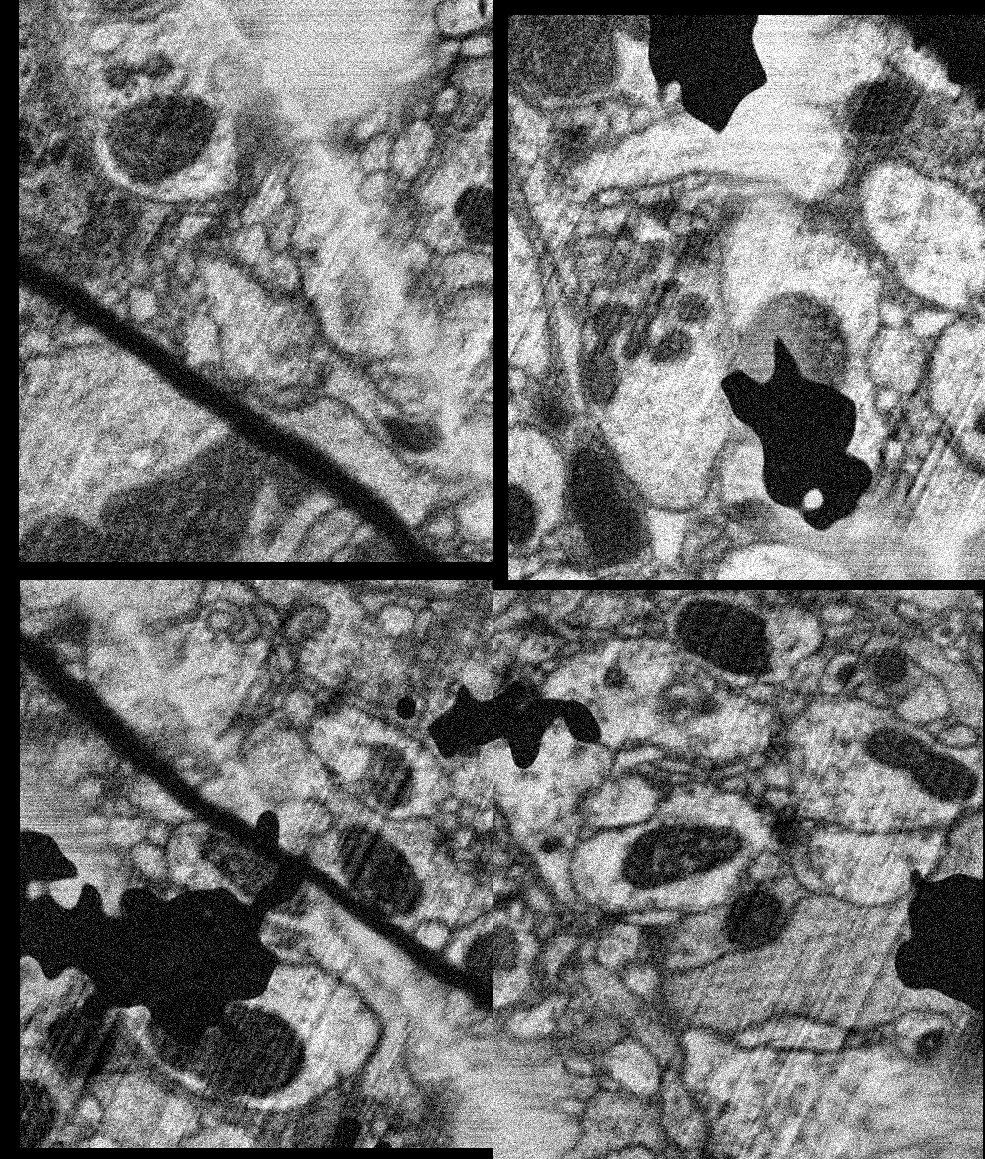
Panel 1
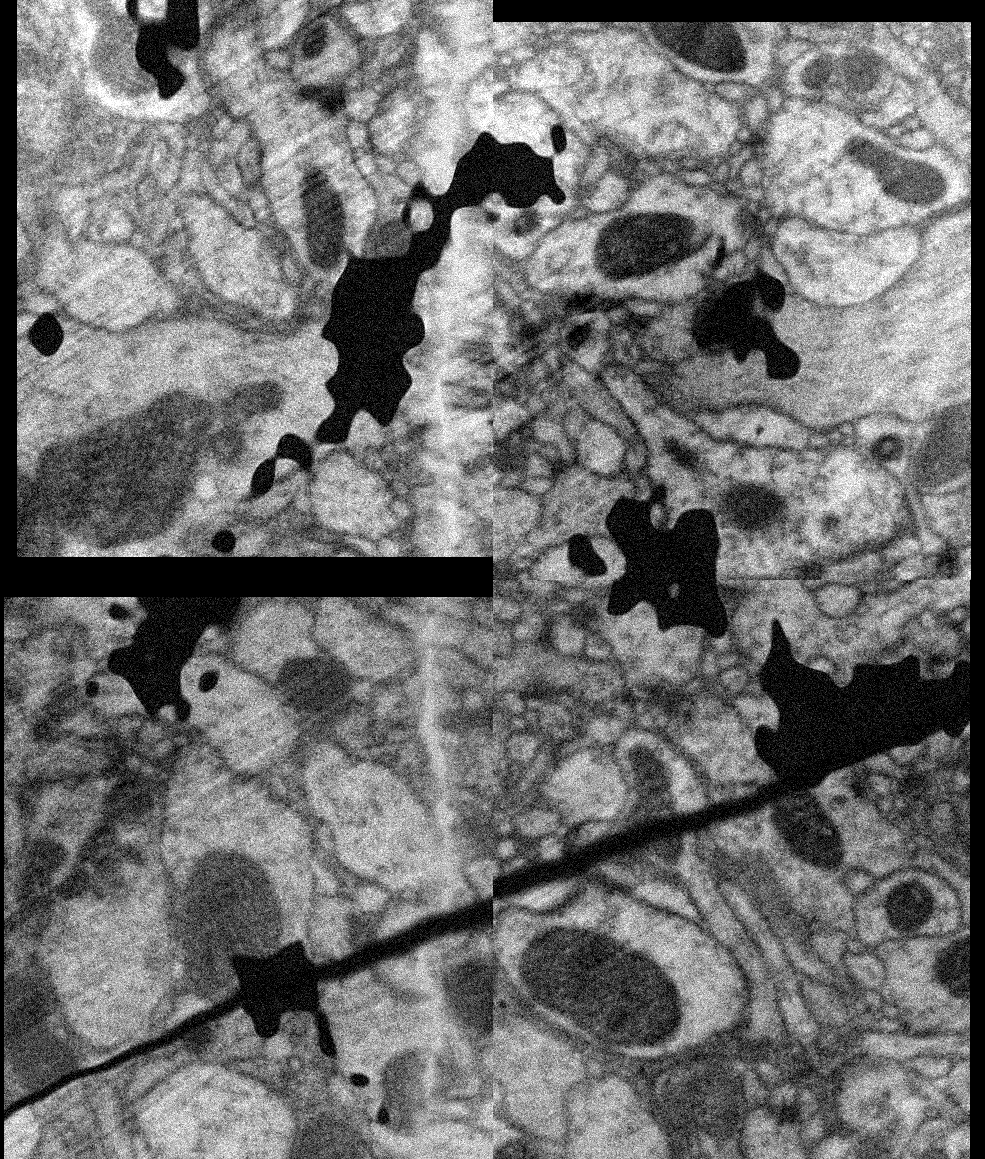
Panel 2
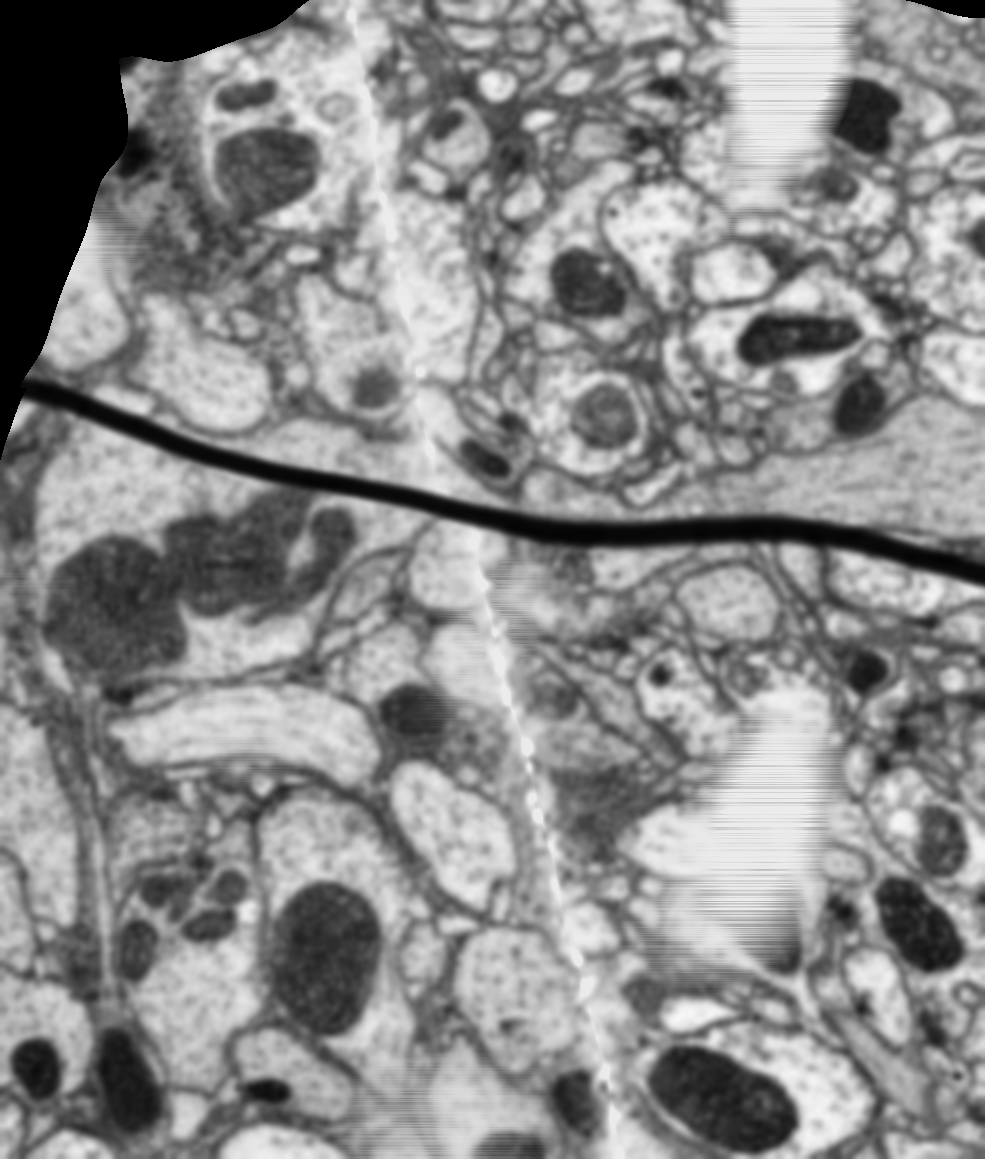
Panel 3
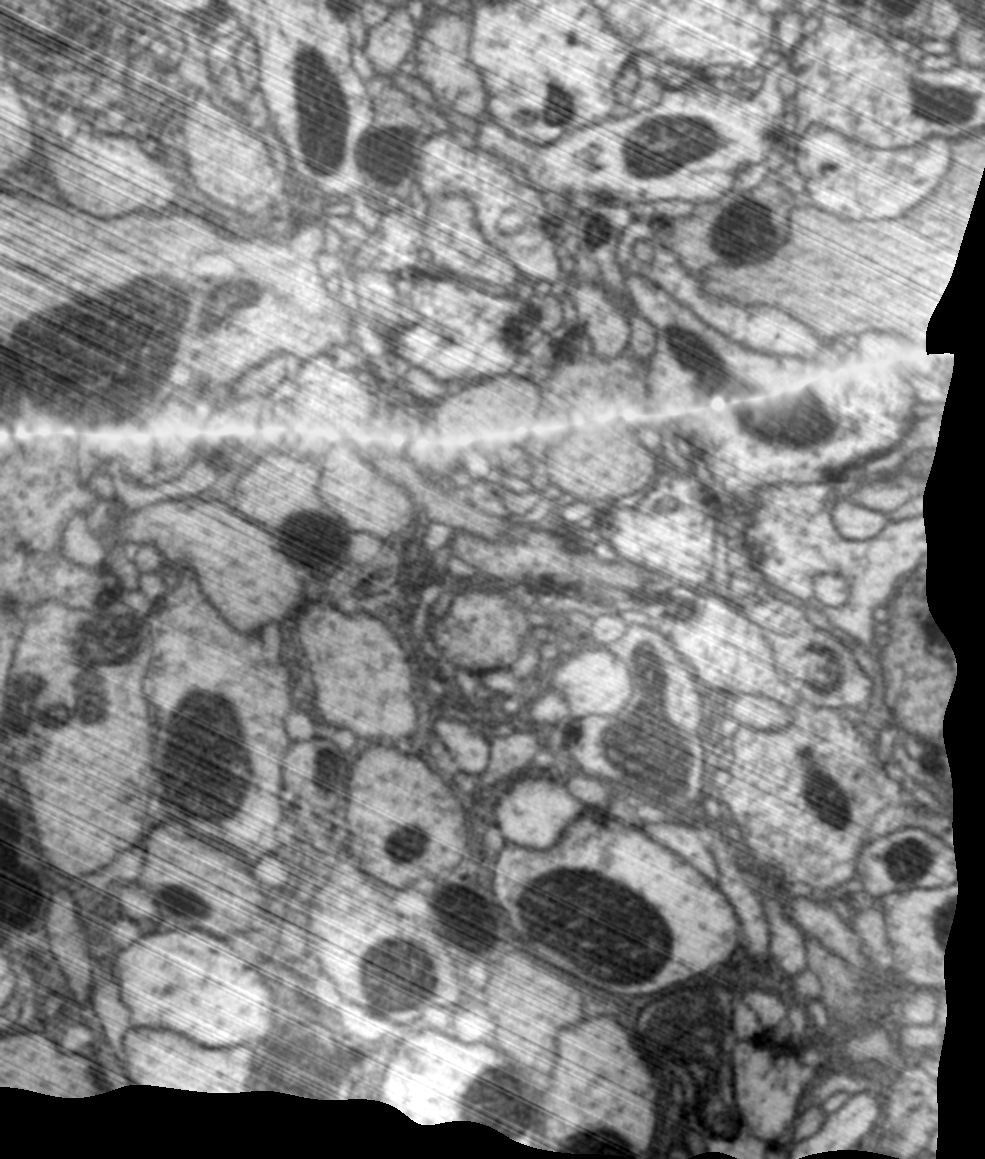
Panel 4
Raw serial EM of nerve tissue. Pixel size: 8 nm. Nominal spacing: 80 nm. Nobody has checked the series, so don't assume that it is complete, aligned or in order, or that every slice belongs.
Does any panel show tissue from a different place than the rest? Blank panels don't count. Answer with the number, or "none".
none

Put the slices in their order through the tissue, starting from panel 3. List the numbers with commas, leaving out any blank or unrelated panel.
3, 1, 2, 4

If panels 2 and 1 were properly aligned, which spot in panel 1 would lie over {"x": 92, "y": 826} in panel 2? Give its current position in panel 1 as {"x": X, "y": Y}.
{"x": 653, "y": 286}

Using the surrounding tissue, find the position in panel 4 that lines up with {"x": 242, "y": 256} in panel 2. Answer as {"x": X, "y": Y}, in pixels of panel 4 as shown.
{"x": 237, "y": 150}

